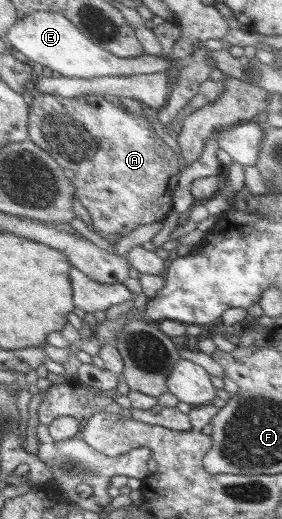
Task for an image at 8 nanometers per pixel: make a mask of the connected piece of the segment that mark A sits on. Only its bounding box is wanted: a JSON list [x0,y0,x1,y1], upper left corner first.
[28,93,180,245]

